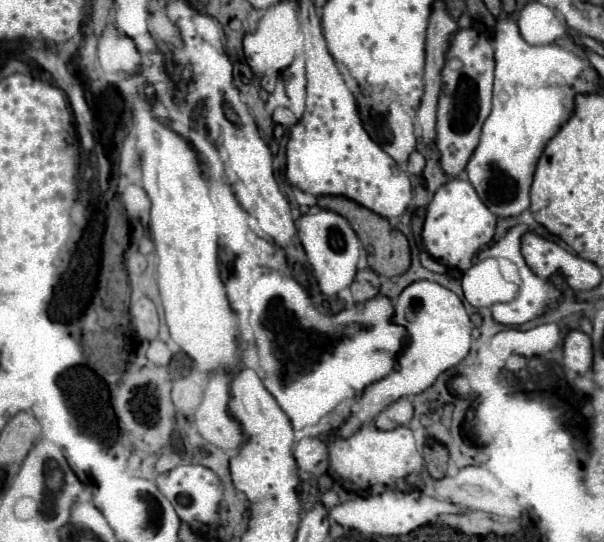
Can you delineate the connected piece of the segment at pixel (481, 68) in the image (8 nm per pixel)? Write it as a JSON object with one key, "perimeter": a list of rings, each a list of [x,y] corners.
{"perimeter":[[[476,28],[460,30],[450,44],[446,64],[442,70],[442,94],[438,102],[436,122],[436,148],[440,152],[440,168],[446,176],[464,172],[472,152],[476,150],[480,130],[490,114],[494,80],[494,50],[490,34],[480,34]]]}

